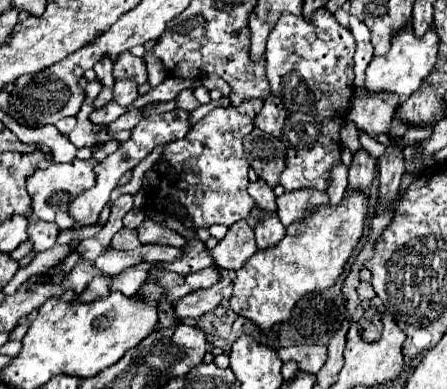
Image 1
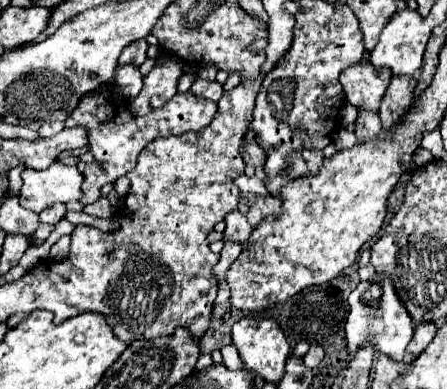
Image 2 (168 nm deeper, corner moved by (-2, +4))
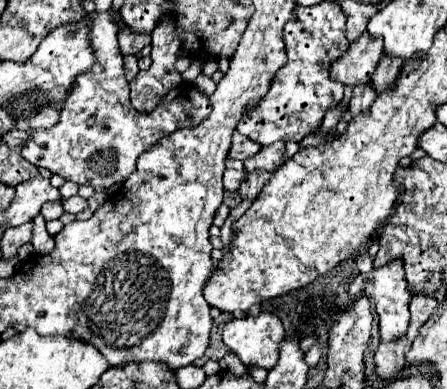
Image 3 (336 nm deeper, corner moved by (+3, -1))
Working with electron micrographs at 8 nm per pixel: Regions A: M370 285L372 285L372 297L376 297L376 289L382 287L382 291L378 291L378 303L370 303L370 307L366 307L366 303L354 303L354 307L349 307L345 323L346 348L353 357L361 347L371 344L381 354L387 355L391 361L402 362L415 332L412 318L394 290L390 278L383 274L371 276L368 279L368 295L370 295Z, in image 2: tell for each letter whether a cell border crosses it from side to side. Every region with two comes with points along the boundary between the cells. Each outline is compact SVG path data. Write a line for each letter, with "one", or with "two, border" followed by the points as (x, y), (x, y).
A: one

